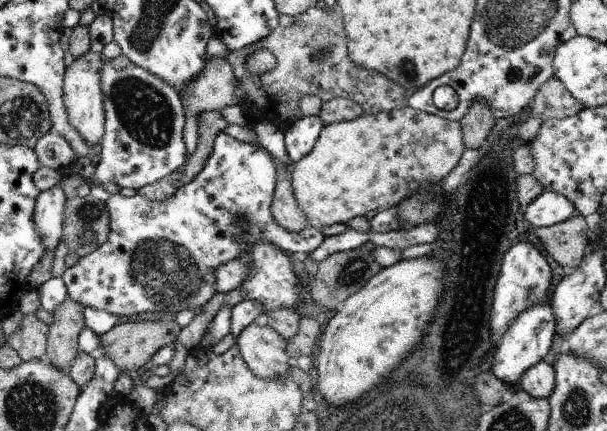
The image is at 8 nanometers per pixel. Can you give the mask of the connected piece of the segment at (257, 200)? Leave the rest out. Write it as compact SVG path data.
M217 134L213 151L205 167L192 182L177 188L175 196L165 202L147 200L137 194L126 198L121 194L110 196L106 202L110 232L102 246L80 257L75 266L67 268L62 276L67 295L83 307L89 306L114 314L135 316L145 312L166 312L173 316L185 308L200 312L215 292L215 268L229 260L241 257L245 248L257 240L267 240L285 252L301 257L310 255L324 240L321 229L307 226L301 232L281 228L273 218L272 198L277 184L277 164L269 152L255 144Z

